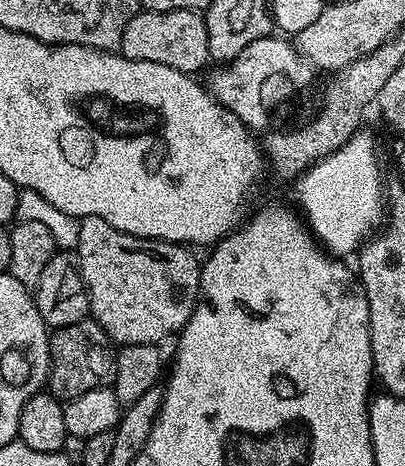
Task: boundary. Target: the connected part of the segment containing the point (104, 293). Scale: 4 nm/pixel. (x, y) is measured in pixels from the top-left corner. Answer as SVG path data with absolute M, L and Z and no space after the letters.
M89 216L79 223L77 253L91 301L90 317L120 347L156 345L170 334L178 335L201 297L201 262L186 245L129 236L105 220Z

